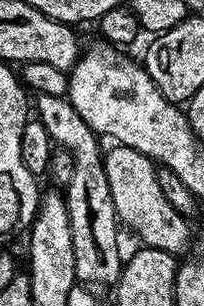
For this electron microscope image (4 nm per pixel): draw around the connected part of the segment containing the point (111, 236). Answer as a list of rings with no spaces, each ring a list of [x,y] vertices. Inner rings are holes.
[[[37,93],[34,97],[34,113],[46,127],[53,142],[59,148],[70,151],[74,159],[74,175],[70,175],[70,183],[66,186],[66,200],[70,231],[74,235],[74,271],[77,282],[89,287],[115,286],[122,268],[121,230],[118,228],[114,203],[110,199],[110,187],[106,183],[104,153],[100,149],[101,138],[84,122],[82,115],[74,111],[67,97]]]

